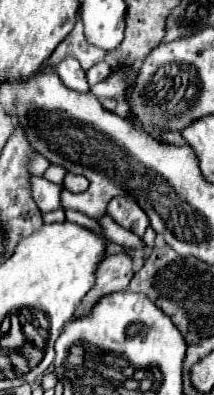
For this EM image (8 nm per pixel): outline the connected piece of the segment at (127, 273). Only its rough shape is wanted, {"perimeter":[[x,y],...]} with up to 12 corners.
{"perimeter":[[129,254],[105,256],[95,286],[77,308],[83,316],[105,294],[125,290],[133,276]]}

